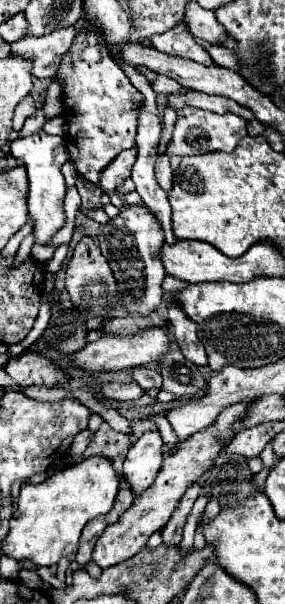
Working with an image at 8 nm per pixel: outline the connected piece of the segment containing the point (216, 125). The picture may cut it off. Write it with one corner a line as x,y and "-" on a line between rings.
185,106
185,108
177,110
177,122
173,126
173,138
171,138
165,154
191,156
191,154
205,154
205,152
213,152
213,150
233,152
237,142
243,136
247,136
245,126
247,126
247,122
235,114
215,114
209,110

